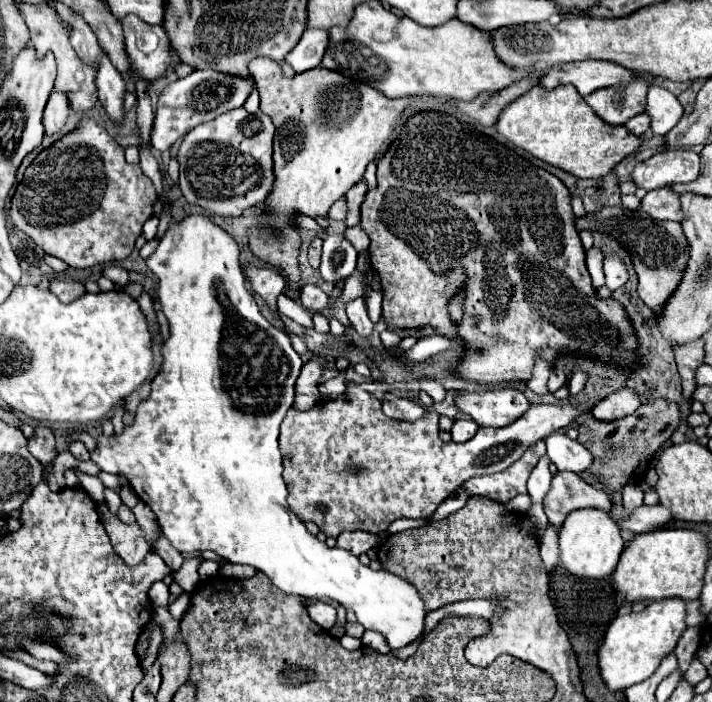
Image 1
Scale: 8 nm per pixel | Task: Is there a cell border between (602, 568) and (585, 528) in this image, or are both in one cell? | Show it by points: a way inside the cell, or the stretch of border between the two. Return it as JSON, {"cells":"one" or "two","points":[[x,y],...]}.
{"cells":"one","points":[[594,548]]}

